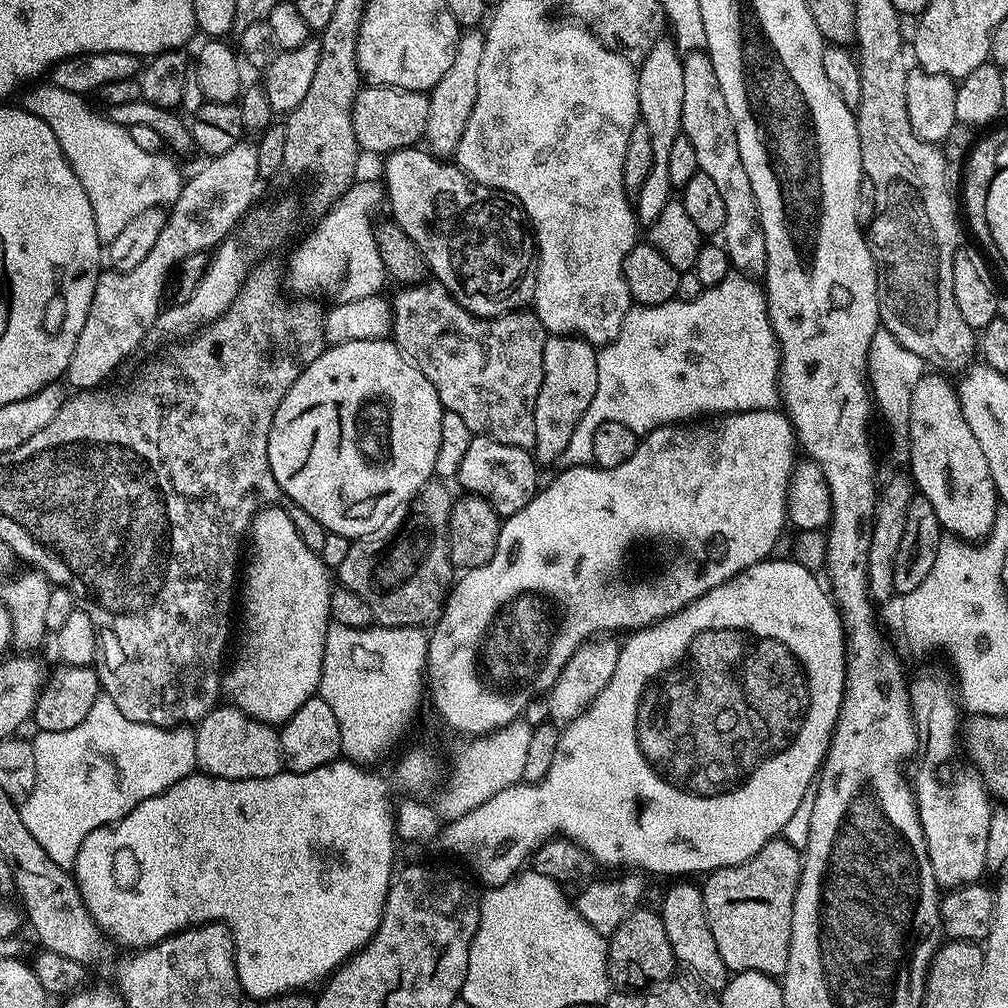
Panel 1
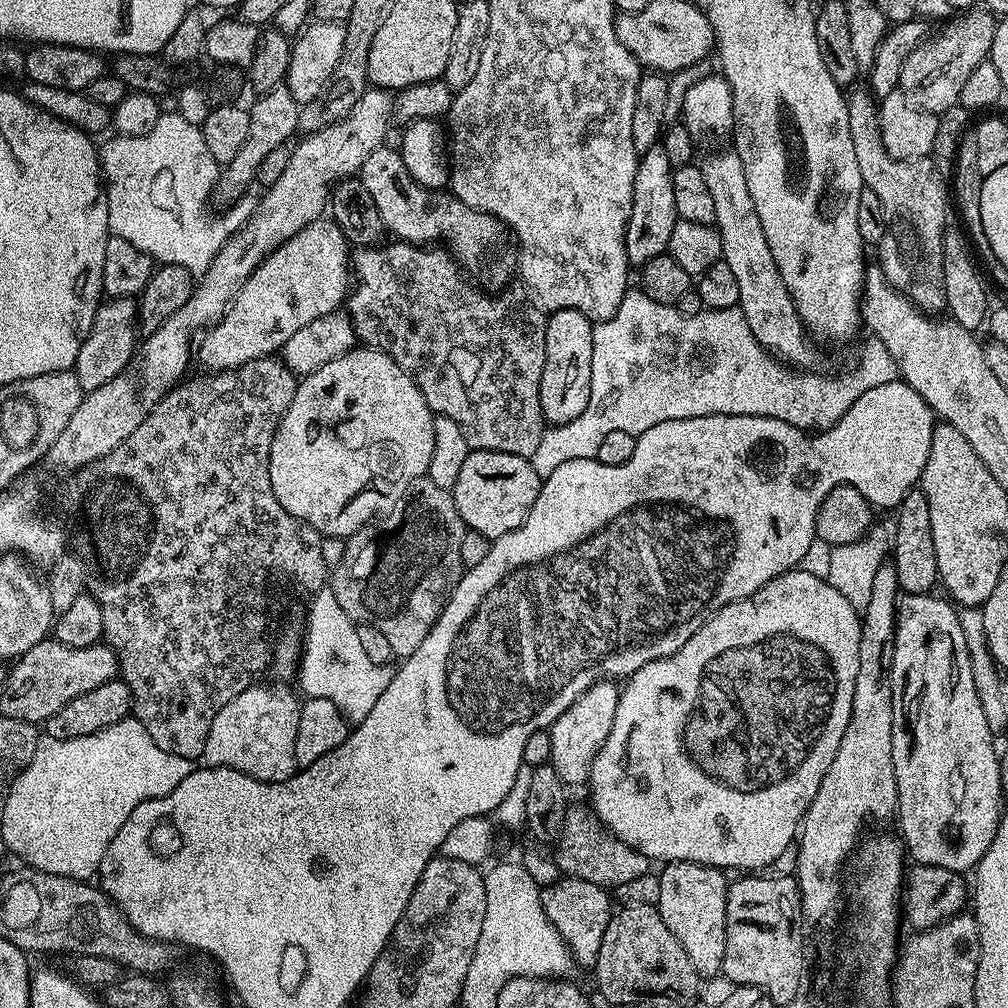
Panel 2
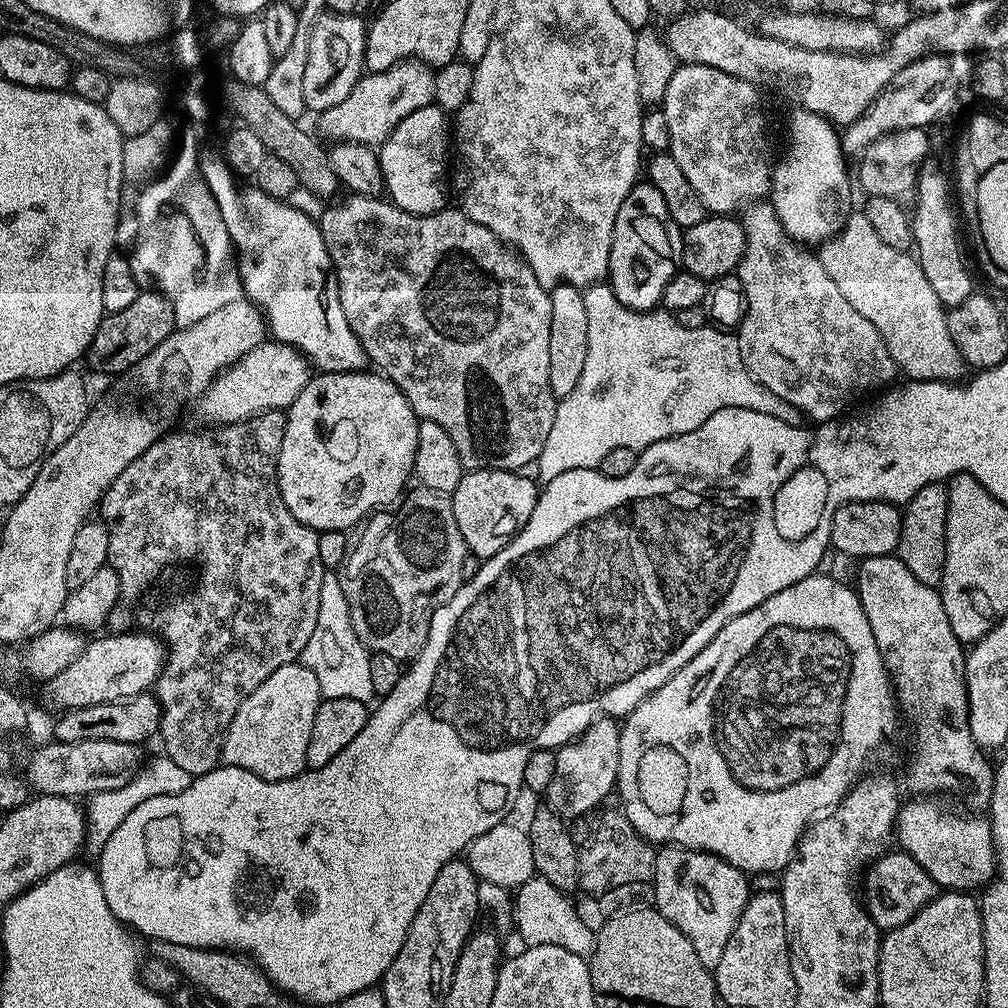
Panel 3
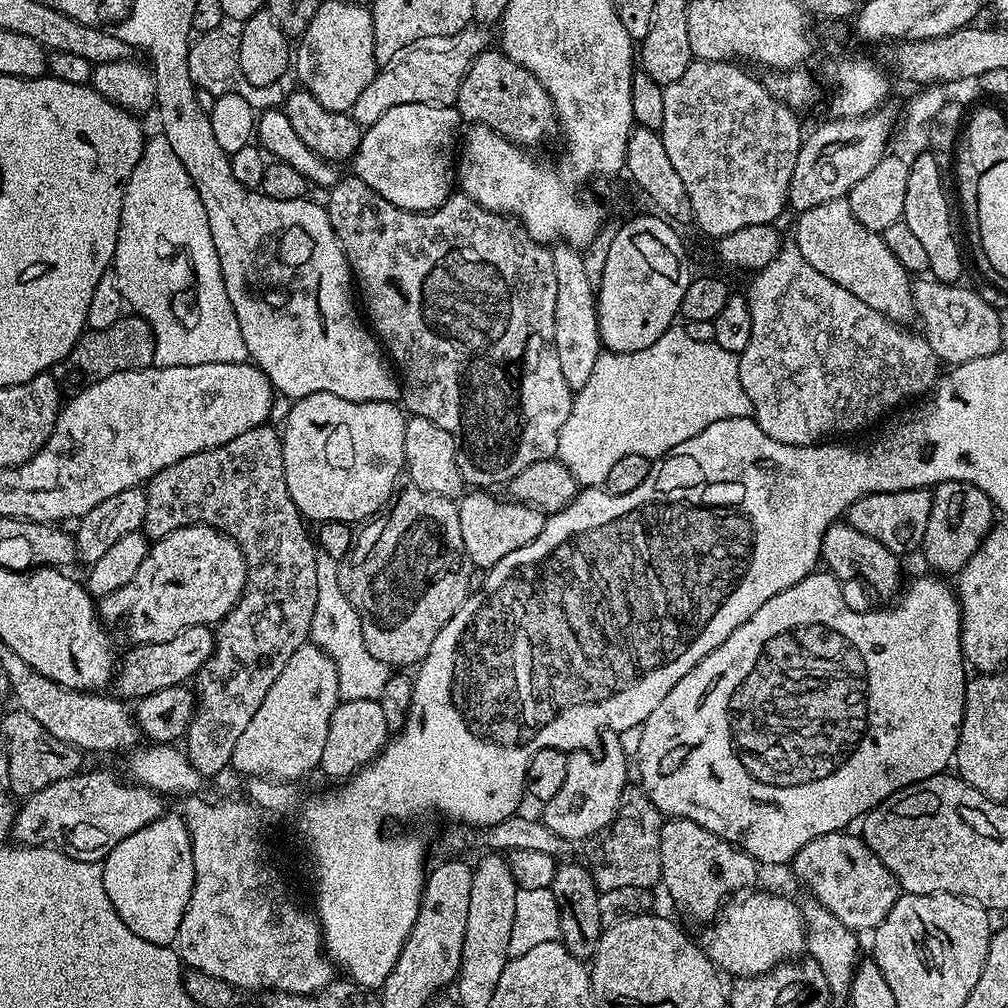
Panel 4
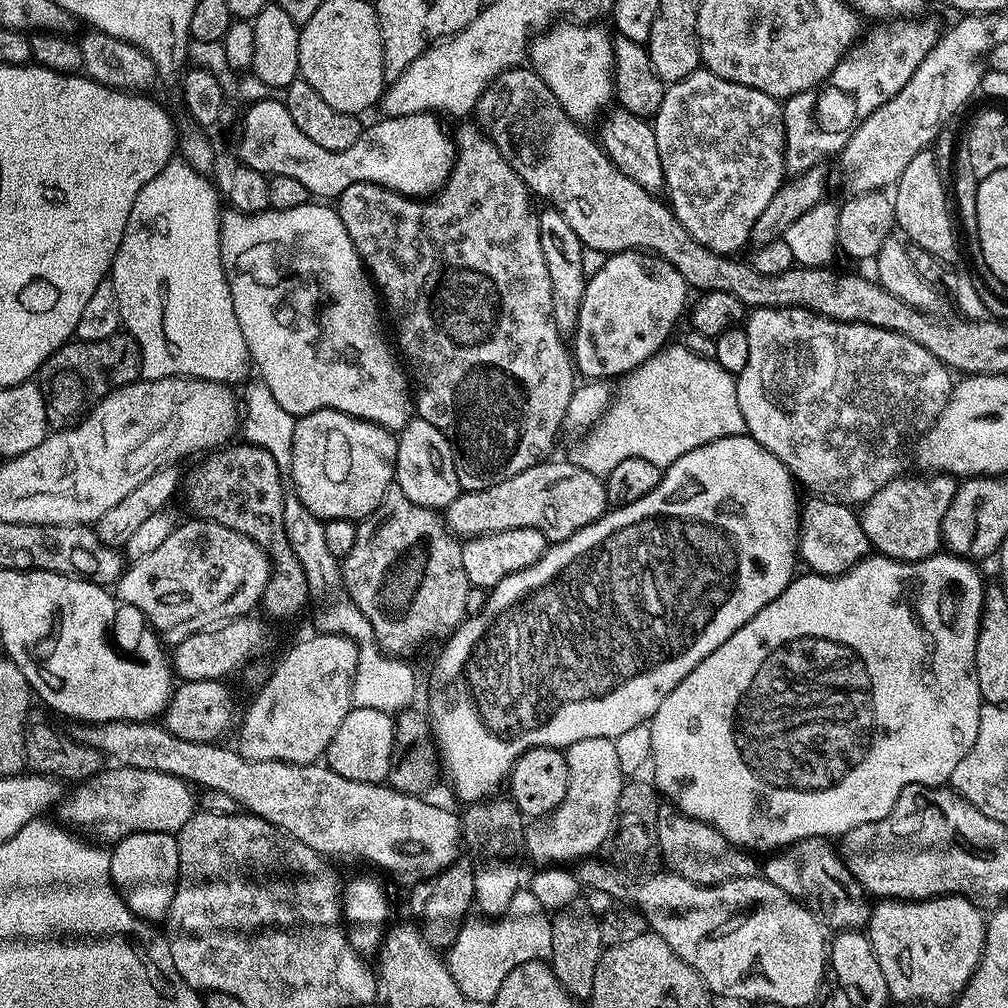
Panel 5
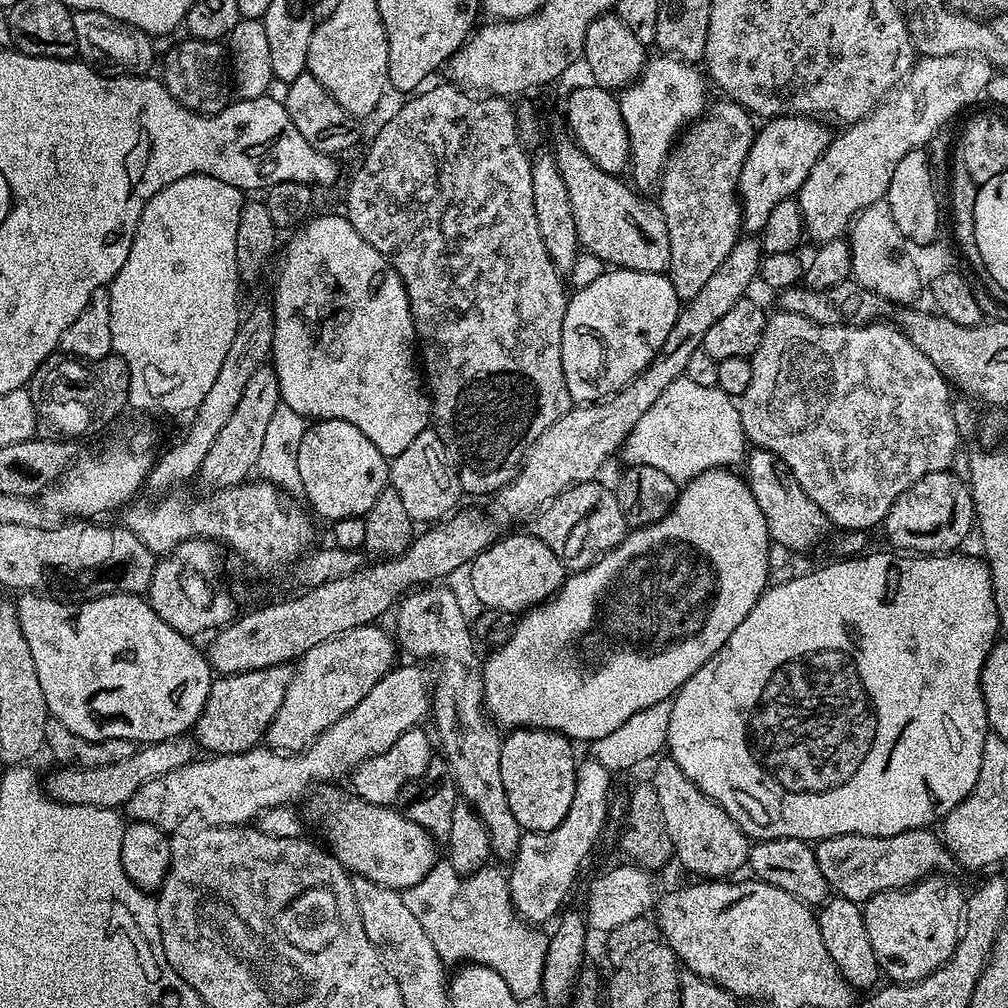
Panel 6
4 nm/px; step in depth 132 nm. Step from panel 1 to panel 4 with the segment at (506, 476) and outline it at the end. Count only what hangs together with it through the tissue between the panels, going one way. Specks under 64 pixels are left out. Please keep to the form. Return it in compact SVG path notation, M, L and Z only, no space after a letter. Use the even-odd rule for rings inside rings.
M472 490L458 500L458 522L462 526L462 542L466 542L466 554L477 569L493 568L506 554L514 554L522 546L534 542L542 534L545 513L529 504L518 504L511 498L499 500L488 490Z

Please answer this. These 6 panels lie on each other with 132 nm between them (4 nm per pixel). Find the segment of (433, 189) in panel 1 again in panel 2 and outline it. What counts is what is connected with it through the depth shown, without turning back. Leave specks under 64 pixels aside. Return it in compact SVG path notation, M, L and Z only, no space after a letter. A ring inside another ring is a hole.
M385 146L374 150L374 154L370 154L370 158L366 158L360 167L358 179L364 183L366 190L370 190L370 198L374 198L374 206L385 229L391 235L393 232L397 241L421 246L442 242L461 269L481 285L489 284L484 285L489 289L502 287L514 276L518 256L509 229L500 219L466 206L466 202L457 200L447 191L423 188L406 170L395 147Z

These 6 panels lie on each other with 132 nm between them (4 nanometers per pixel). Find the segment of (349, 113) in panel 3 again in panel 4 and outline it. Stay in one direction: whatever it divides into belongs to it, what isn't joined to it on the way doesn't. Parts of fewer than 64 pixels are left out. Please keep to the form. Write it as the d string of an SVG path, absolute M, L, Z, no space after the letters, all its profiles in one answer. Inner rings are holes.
M469 26L453 36L426 38L405 48L387 61L386 66L377 71L370 86L358 94L358 102L354 102L350 115L357 124L367 126L378 122L378 118L382 118L390 106L402 106L410 102L455 105L458 86L462 86L462 78L467 74L473 58L489 47L487 34L483 27Z

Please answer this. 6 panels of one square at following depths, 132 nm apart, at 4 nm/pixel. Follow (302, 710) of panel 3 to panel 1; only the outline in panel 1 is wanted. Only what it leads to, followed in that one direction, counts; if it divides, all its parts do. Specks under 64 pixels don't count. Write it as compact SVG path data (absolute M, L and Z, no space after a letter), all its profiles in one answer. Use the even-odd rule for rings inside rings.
M235 706L227 707L213 708L195 725L197 769L227 780L261 780L278 775L282 771L279 731Z

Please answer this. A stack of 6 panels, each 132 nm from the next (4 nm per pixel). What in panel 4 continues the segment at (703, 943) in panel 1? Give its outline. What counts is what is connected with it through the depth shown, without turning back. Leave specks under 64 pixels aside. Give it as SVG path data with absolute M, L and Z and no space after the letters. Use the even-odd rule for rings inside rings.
M665 819L660 831L660 853L662 888L688 916L715 917L733 897L755 885L752 883L756 880L758 864L752 855L698 826L693 820Z

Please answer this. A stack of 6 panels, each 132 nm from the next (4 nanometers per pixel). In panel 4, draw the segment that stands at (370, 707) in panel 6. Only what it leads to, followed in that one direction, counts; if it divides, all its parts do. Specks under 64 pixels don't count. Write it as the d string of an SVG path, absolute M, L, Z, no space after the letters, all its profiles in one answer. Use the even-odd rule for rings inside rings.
M81 770L27 797L21 803L24 805L15 809L10 836L20 846L51 846L79 860L103 862L122 838L165 815L160 800L161 793L124 778L119 780L112 772Z

